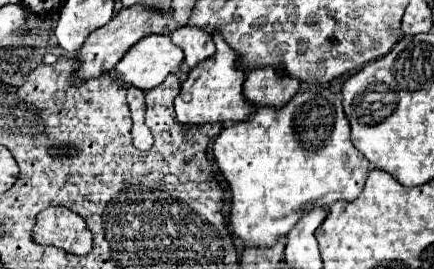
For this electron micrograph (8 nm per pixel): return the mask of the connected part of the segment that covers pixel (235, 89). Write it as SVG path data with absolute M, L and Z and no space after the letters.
M214 34L214 44L216 44L216 54L208 62L204 62L200 70L190 70L188 80L182 84L182 90L174 100L176 118L180 124L202 126L220 122L228 126L246 122L256 110L242 94L244 72L242 68L236 68L236 52L220 38L220 34Z

